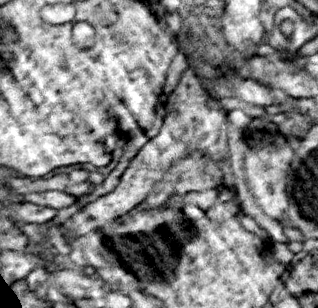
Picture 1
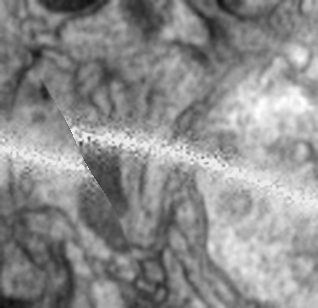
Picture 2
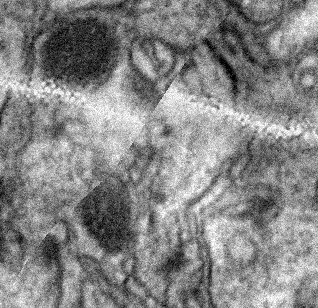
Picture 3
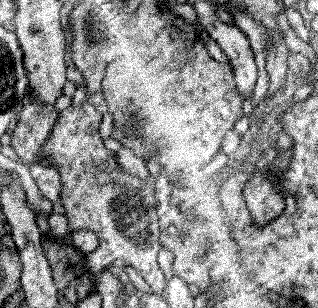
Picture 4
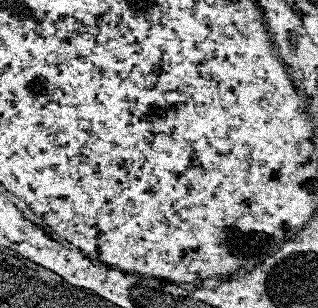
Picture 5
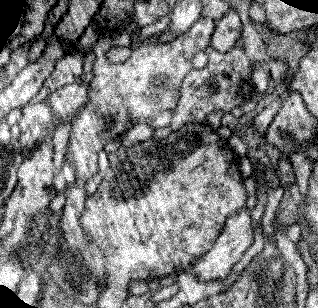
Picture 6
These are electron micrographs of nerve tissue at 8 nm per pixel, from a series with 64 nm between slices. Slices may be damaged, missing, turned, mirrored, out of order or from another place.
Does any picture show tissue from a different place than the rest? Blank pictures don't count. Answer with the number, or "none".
5

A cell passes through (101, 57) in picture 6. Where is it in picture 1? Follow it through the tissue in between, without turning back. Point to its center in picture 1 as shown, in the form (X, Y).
(206, 266)

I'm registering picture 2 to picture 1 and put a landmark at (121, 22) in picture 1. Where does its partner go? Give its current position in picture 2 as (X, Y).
(296, 112)

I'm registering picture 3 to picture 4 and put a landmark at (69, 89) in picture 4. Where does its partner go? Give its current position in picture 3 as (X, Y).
(47, 114)

